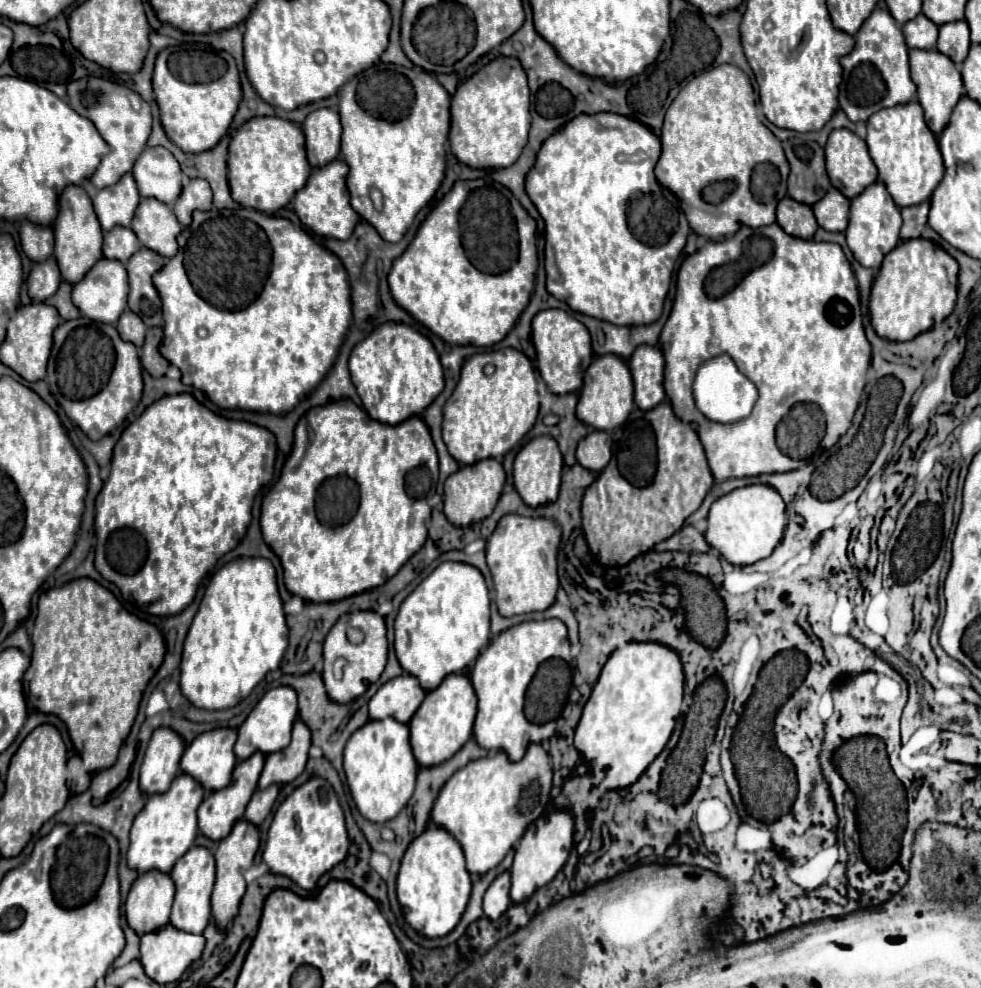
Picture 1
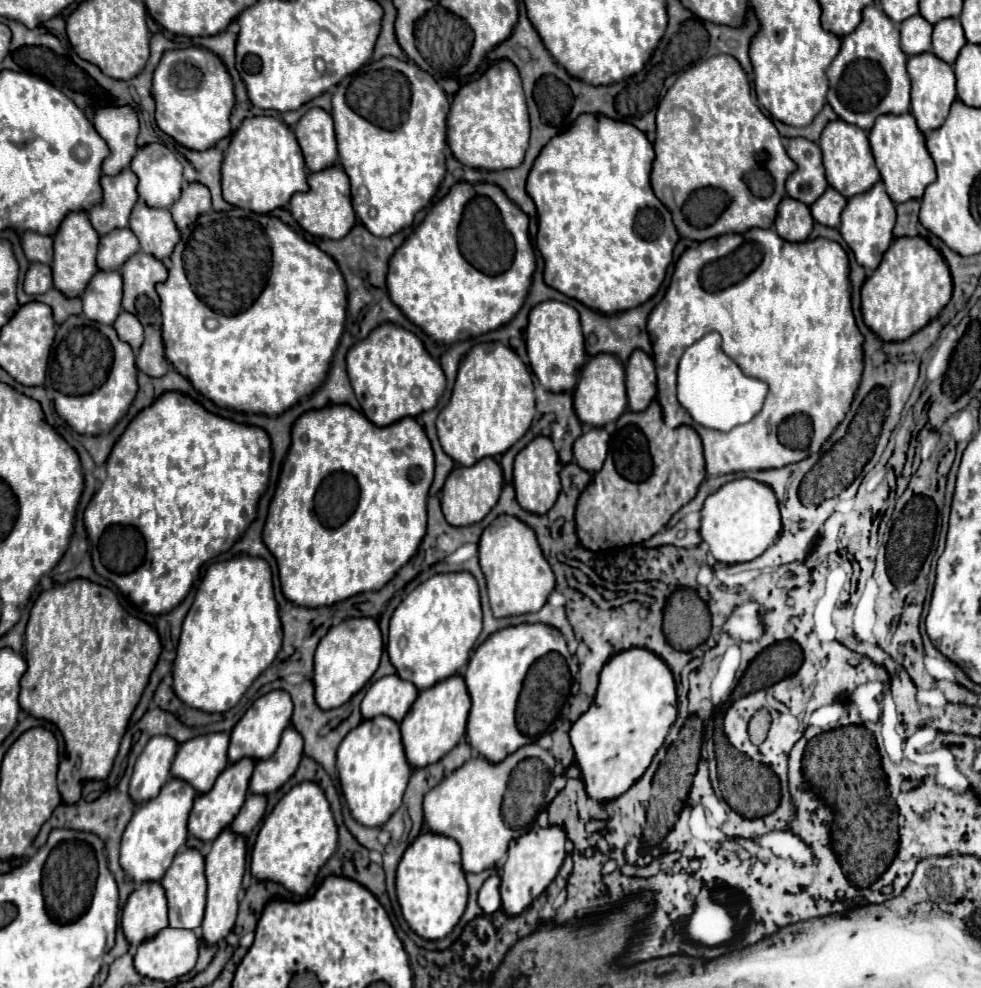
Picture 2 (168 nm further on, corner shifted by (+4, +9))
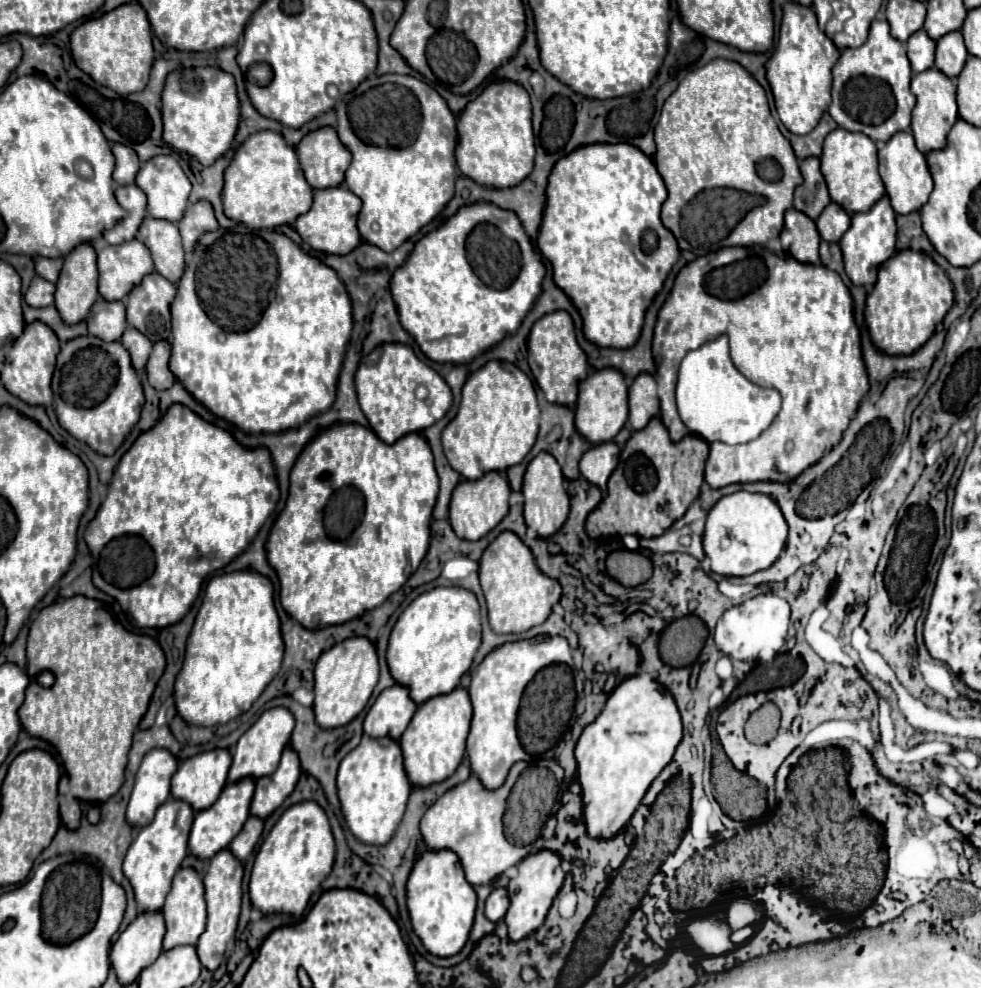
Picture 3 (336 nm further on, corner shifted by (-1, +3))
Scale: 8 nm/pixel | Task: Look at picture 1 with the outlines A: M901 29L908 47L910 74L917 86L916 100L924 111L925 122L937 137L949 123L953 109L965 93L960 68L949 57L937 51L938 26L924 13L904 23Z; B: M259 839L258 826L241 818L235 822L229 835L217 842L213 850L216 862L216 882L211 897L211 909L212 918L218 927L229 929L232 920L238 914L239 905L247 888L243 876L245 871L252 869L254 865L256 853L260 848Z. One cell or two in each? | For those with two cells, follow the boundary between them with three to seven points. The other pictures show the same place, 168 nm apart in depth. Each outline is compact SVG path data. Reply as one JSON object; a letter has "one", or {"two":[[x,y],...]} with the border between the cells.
{"A":{"two":[[936,48],[914,47],[908,50]]},"B":"one"}

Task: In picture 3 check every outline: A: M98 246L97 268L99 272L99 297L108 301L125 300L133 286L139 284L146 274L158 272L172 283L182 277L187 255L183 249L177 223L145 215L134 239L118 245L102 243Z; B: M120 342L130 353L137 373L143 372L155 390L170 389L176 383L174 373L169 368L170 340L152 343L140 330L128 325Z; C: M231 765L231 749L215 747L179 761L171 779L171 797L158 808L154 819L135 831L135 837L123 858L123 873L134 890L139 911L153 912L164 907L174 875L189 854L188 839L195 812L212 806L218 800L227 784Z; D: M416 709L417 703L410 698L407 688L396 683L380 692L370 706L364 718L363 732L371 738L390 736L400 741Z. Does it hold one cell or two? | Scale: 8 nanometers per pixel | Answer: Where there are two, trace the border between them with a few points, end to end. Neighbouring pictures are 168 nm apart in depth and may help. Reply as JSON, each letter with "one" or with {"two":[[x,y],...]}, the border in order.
{"A":{"two":[[134,237],[148,250],[155,271]]},"B":{"two":[[153,343],[152,349],[146,358],[143,372]]},"C":{"two":[[171,797],[186,801],[192,807],[194,813]]},"D":"one"}

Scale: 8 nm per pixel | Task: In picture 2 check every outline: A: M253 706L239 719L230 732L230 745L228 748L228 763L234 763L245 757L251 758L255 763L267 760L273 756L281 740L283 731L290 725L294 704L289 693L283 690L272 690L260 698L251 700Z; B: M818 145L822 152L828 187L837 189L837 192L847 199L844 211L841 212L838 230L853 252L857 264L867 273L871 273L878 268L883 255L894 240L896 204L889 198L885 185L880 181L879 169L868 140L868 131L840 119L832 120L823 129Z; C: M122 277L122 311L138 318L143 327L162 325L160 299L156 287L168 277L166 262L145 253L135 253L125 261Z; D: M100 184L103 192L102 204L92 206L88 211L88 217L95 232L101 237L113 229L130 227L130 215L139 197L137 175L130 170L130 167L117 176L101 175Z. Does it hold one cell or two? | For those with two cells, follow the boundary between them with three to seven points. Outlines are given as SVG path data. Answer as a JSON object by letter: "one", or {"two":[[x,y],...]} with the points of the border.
{"A":"one","B":{"two":[[879,181],[866,191],[847,199]]},"C":"one","D":"one"}

